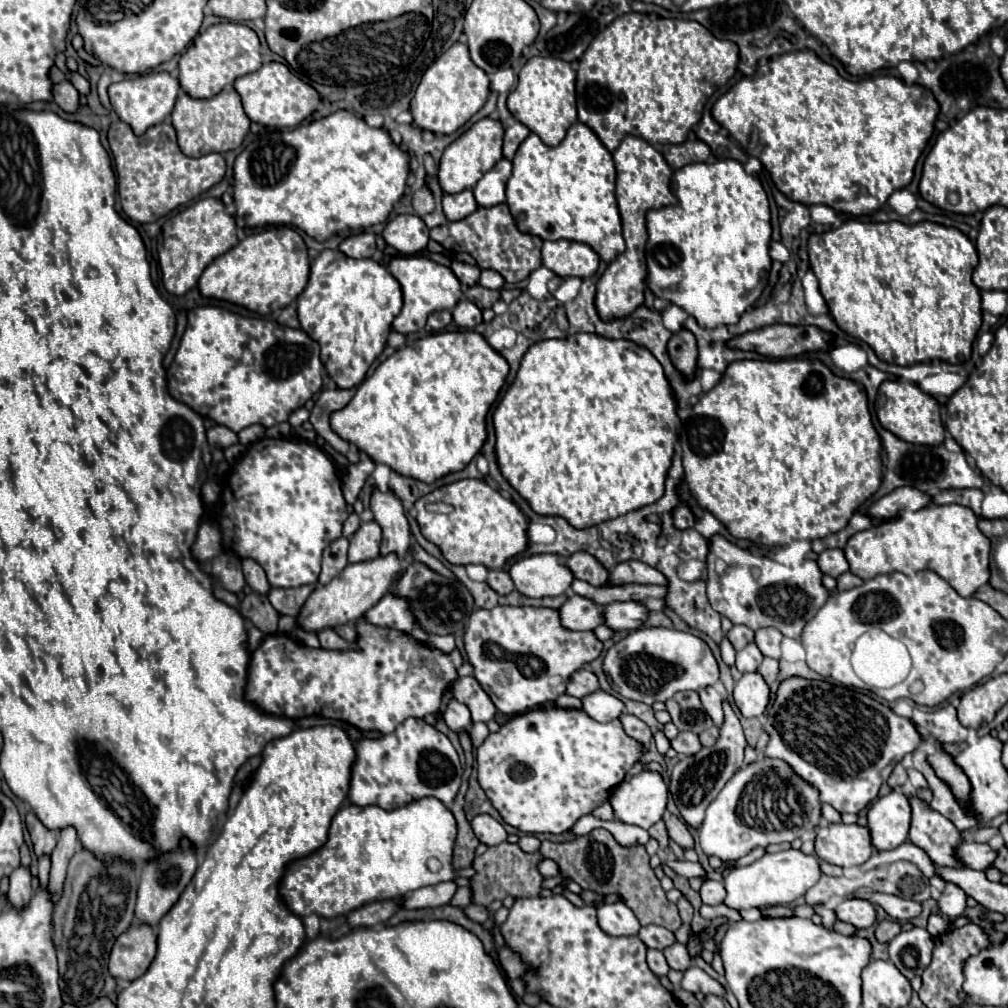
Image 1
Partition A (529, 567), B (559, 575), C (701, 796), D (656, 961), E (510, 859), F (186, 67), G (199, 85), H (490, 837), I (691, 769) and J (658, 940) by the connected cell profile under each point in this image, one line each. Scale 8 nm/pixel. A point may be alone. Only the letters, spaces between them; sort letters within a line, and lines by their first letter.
A B
C I
D
E
F G
H
J

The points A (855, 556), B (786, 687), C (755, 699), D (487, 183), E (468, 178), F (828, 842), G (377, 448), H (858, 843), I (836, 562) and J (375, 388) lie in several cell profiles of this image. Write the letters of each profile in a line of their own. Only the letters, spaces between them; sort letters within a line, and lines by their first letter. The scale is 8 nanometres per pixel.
A
B
C
D
E
F H
G J
I

